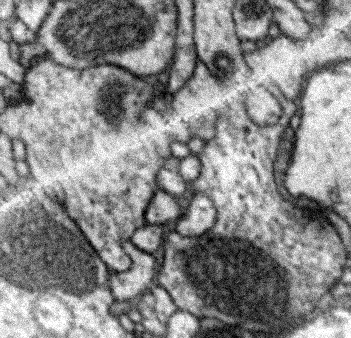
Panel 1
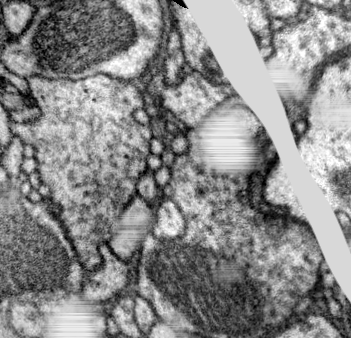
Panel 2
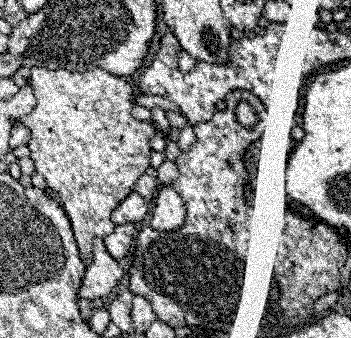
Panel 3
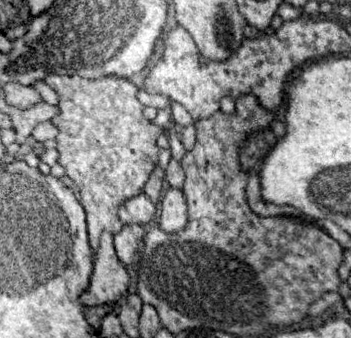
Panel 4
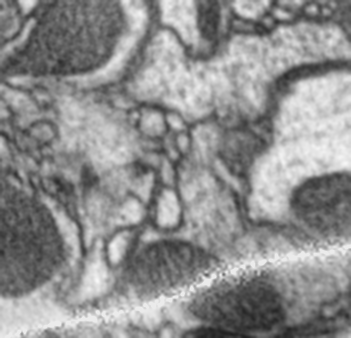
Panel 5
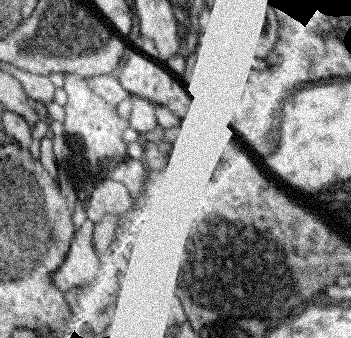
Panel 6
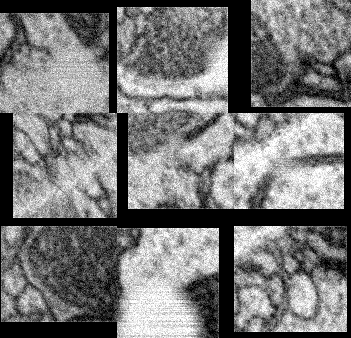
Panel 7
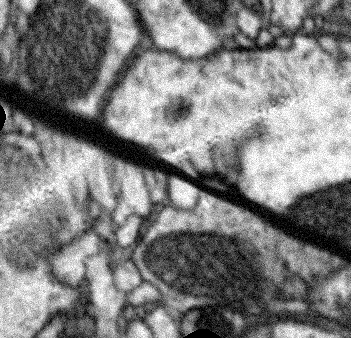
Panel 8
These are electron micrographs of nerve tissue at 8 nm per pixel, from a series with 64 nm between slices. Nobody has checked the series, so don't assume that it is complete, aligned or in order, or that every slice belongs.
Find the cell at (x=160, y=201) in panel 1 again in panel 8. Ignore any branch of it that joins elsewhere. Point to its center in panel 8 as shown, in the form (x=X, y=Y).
(x=132, y=197)

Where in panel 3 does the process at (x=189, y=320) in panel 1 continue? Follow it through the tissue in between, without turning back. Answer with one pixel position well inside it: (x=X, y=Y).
(x=160, y=337)

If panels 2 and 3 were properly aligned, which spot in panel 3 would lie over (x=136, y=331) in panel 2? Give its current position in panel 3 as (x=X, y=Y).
(x=135, y=329)

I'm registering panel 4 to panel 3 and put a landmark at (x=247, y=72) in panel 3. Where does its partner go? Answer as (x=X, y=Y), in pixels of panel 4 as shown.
(x=257, y=70)

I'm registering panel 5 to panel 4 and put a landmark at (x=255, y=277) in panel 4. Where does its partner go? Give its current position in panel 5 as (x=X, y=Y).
(x=270, y=277)

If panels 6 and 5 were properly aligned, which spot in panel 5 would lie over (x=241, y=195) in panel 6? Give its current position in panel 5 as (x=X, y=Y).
(x=200, y=222)

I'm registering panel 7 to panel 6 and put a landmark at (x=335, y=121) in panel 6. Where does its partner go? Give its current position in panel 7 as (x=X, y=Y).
(x=334, y=196)

